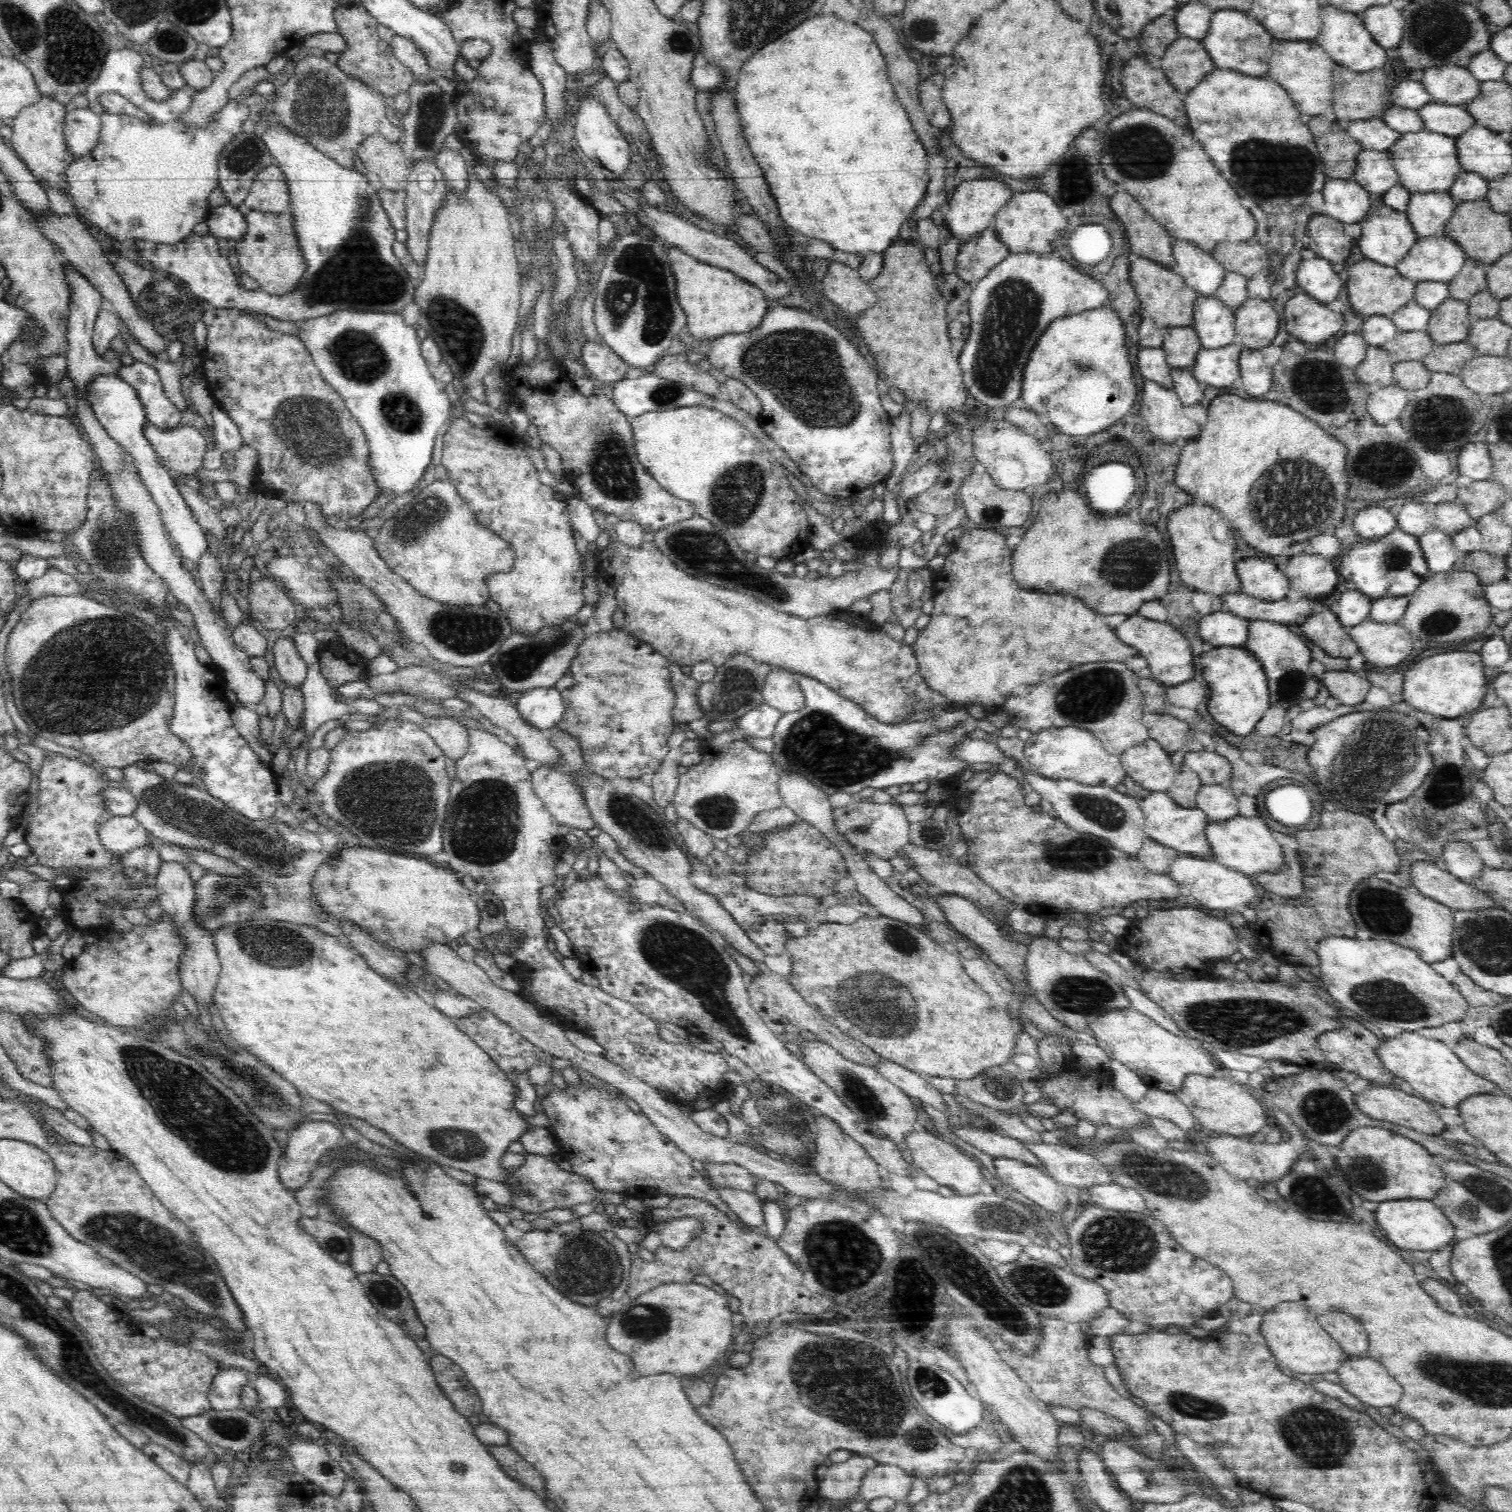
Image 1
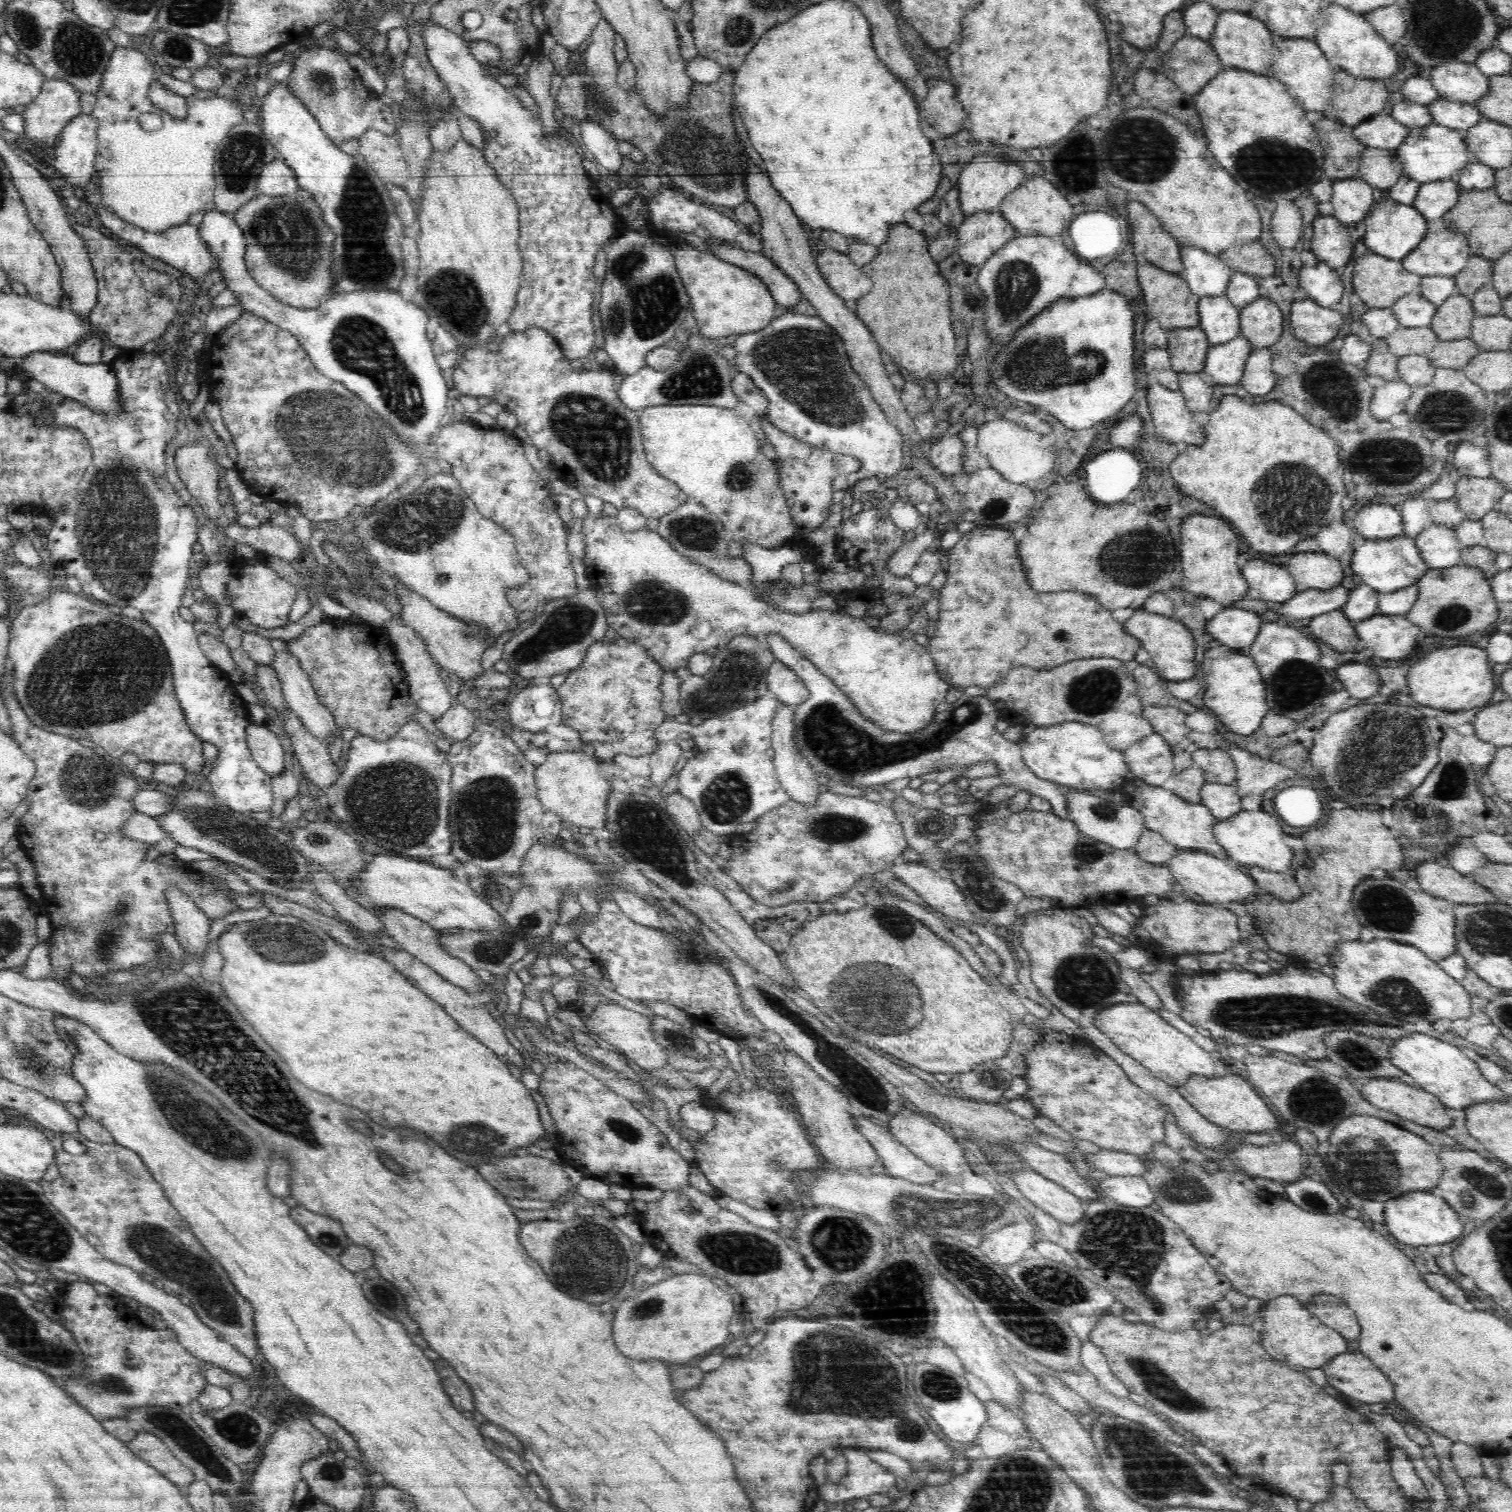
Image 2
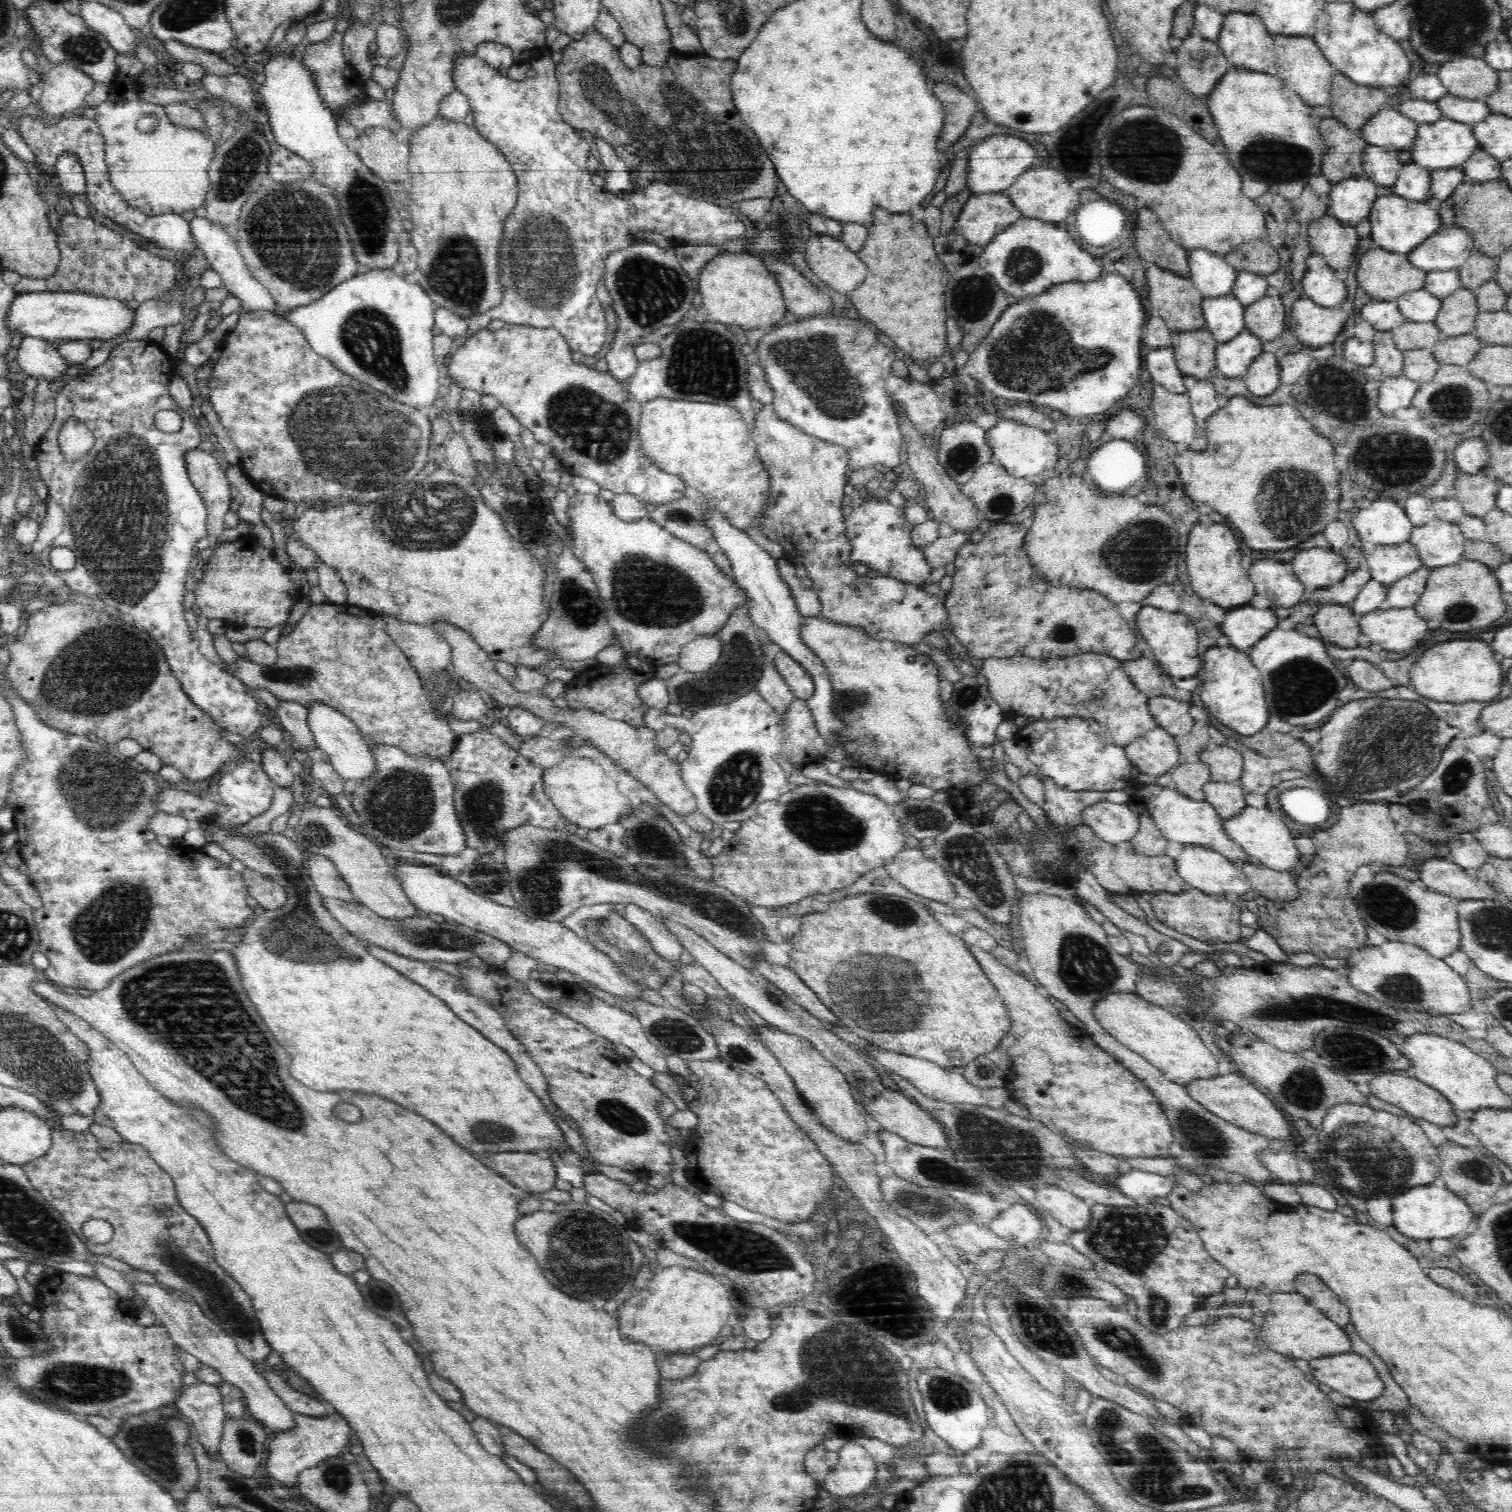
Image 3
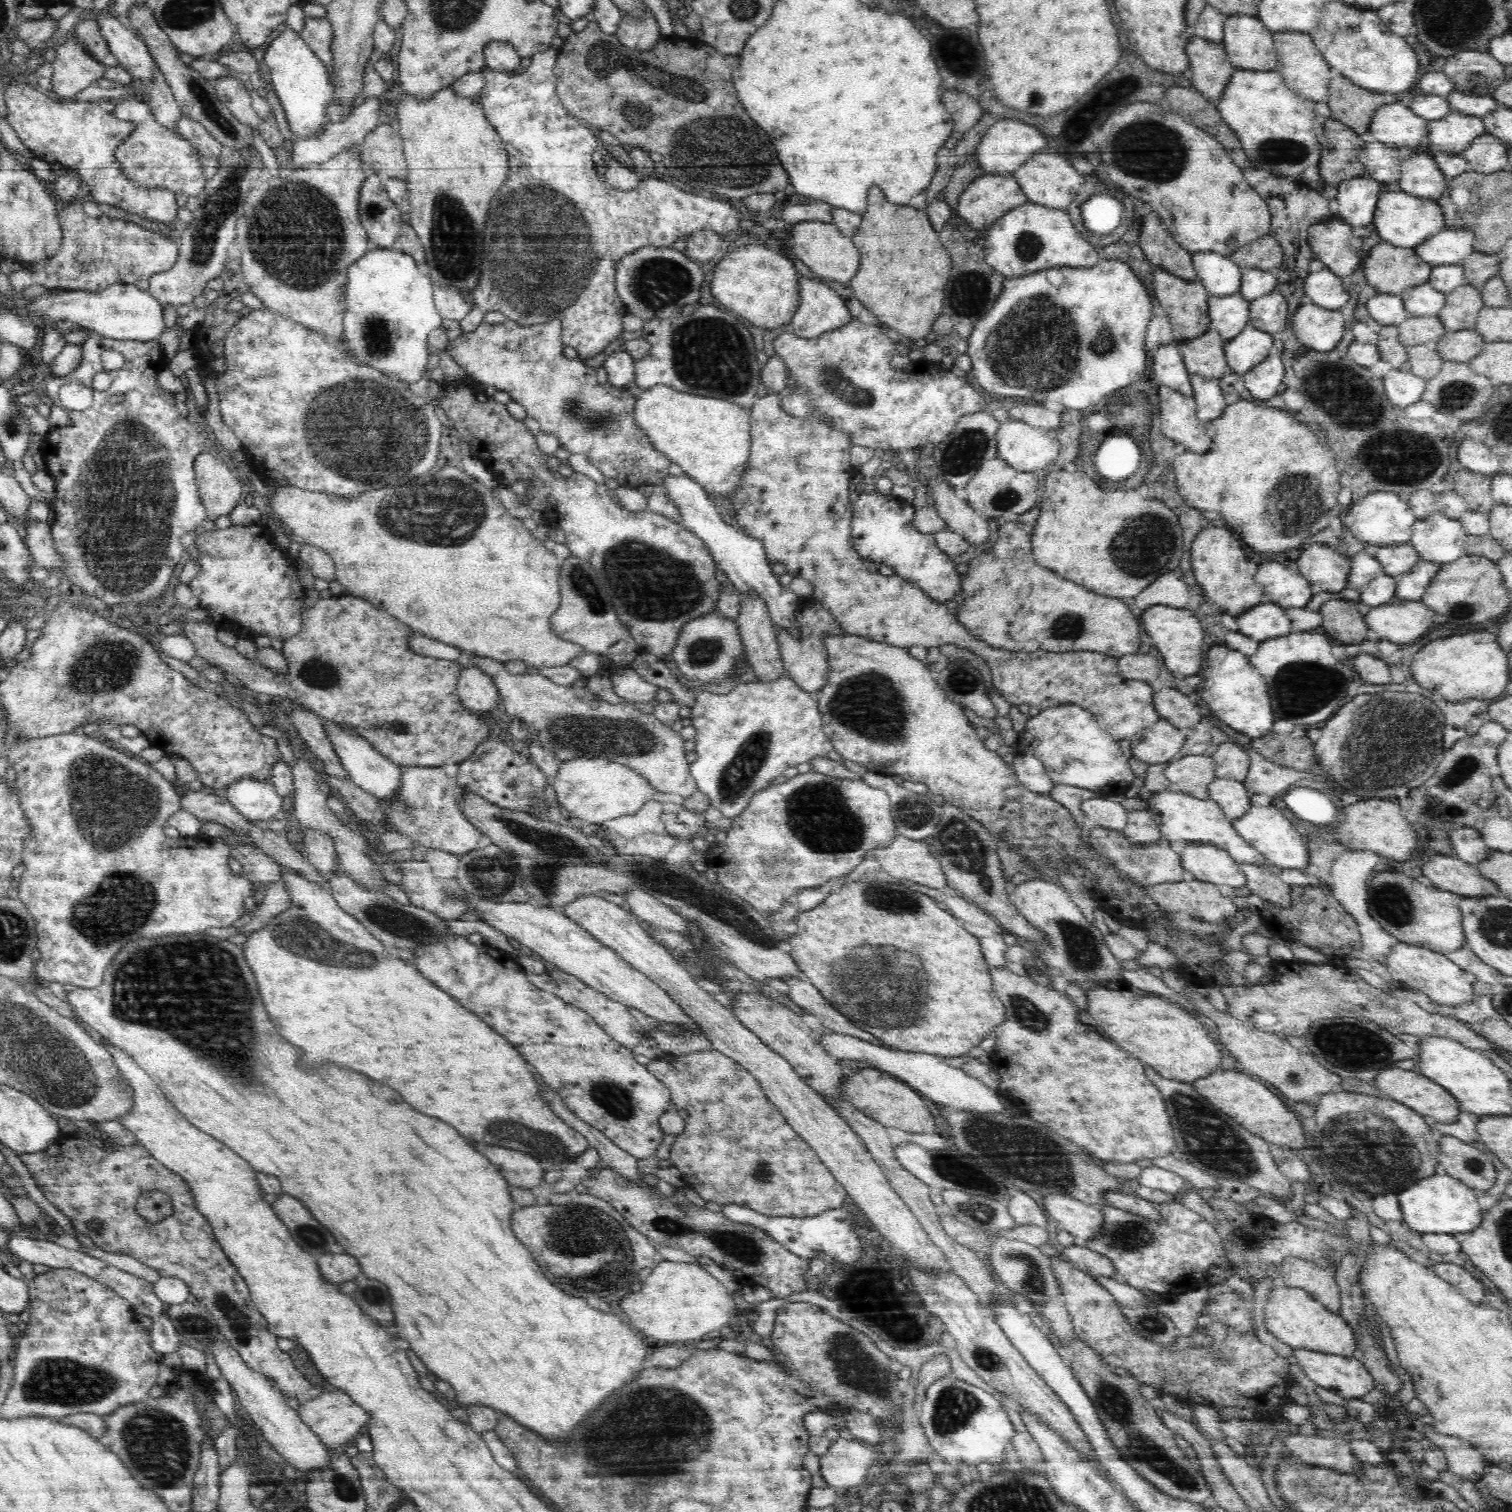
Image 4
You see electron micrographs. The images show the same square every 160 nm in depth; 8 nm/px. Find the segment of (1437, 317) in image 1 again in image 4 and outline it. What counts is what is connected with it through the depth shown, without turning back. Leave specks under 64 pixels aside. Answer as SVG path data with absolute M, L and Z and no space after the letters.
M1466 283L1447 293L1444 308L1437 316L1448 332L1462 331L1475 327L1482 308L1485 304L1480 287Z

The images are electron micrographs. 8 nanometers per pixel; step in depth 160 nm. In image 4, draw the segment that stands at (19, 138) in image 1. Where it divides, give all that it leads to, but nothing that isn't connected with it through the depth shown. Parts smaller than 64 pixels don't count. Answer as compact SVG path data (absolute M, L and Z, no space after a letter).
M72 36L56 46L56 59L51 63L54 98L70 100L105 74L105 66L88 56L84 47Z

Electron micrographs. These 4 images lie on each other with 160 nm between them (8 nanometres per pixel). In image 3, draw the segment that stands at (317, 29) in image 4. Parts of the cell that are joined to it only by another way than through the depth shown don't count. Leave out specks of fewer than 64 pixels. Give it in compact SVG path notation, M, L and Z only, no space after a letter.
M334 31L329 39L308 45L302 53L301 63L311 74L314 84L317 86L318 94L323 100L323 105L334 115L336 121L340 118L346 118L346 122L358 131L378 126L396 133L401 126L393 115L390 100L379 101L366 95L363 91L365 80L356 74L345 60L342 53L342 42L346 37L347 35Z

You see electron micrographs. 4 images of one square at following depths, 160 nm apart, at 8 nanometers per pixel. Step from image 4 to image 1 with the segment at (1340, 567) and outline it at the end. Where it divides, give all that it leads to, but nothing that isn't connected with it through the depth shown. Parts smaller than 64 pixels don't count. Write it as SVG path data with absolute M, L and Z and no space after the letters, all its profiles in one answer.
M1312 553L1291 556L1284 573L1300 595L1314 598L1333 592L1340 578L1332 560Z

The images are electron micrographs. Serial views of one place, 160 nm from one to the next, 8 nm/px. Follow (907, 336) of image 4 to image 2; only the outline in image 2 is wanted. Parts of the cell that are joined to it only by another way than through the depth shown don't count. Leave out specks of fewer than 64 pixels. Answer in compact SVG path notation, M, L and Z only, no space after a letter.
M905 222L892 224L888 228L886 242L878 246L876 258L861 267L872 280L873 286L870 294L856 300L855 314L907 379L924 382L946 377L949 381L956 381L961 371L958 369L958 355L955 353L956 336L952 326L949 284L940 276L938 264L931 259L928 245L929 242L921 231Z

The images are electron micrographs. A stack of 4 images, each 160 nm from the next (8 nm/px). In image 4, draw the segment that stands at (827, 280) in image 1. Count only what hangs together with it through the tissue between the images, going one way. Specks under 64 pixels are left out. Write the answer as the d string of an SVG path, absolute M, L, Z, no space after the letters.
M796 222L789 234L792 235L790 242L795 256L820 278L848 284L856 276L860 268L860 251L855 247L853 239L844 236L833 222Z

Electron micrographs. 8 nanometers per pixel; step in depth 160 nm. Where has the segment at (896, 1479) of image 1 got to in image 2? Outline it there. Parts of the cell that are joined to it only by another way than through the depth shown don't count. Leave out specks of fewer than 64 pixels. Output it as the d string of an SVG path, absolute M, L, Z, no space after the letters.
M843 1447L843 1455L848 1459L848 1474L842 1482L830 1482L827 1480L817 1488L819 1498L828 1502L845 1502L846 1500L867 1499L872 1494L888 1492L896 1484L896 1476L886 1467L874 1462L868 1455L867 1449Z

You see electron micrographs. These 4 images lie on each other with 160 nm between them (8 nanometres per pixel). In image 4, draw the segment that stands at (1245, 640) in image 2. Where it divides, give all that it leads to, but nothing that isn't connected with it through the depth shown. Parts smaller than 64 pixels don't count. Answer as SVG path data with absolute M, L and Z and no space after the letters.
M1262 602L1244 614L1235 617L1240 634L1252 636L1256 643L1274 636L1292 633L1290 617L1286 609L1276 604Z

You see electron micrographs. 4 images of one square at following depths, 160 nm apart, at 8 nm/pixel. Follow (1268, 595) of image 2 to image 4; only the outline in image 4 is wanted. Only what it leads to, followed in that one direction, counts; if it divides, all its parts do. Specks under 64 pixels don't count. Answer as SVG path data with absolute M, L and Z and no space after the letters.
M1266 562L1259 564L1253 578L1266 588L1268 594L1282 596L1282 604L1286 608L1306 607L1307 602L1313 597L1311 582L1301 573L1294 573L1289 567L1280 562Z

